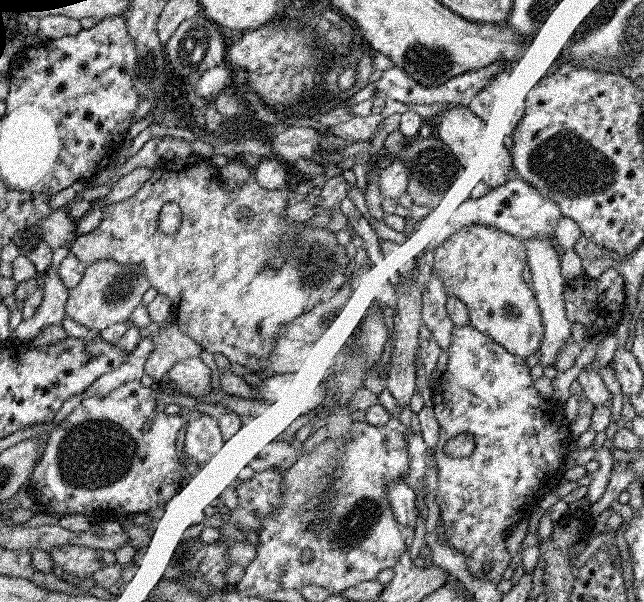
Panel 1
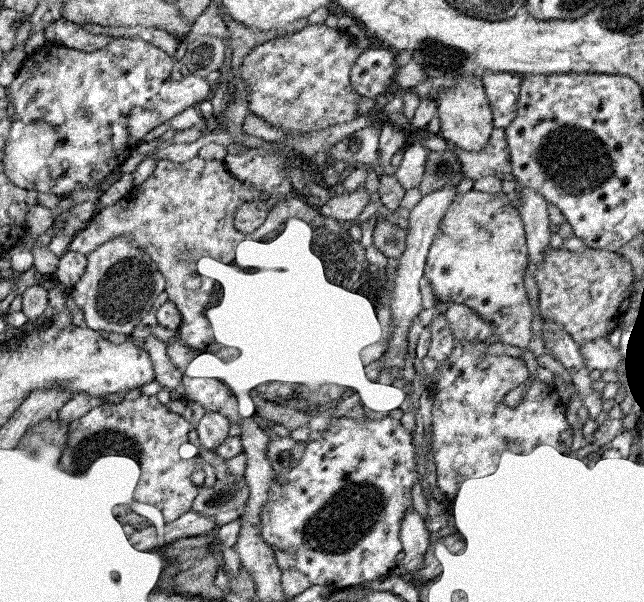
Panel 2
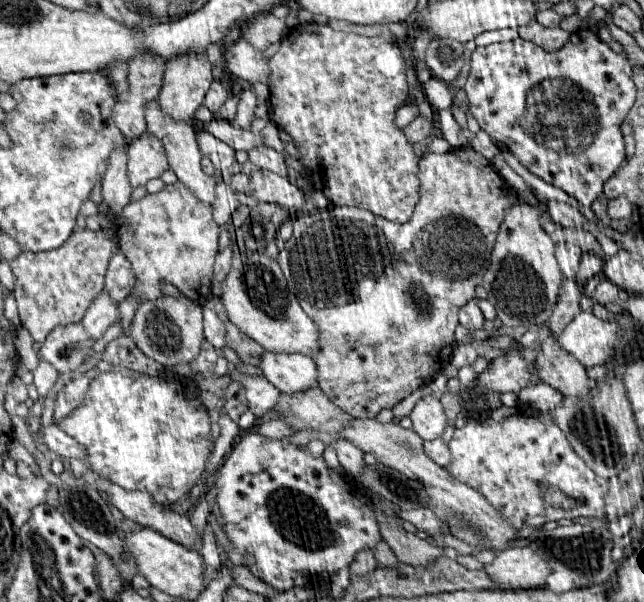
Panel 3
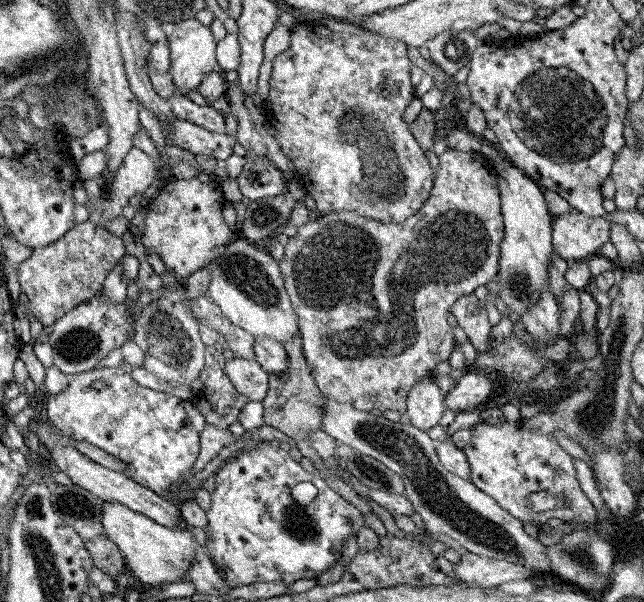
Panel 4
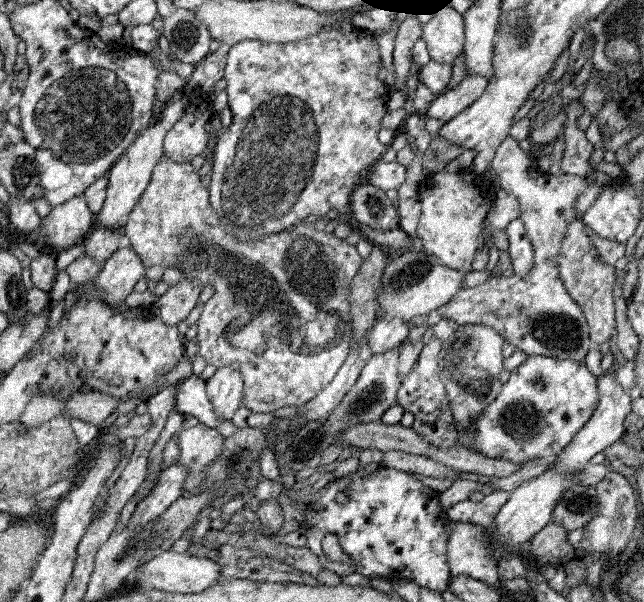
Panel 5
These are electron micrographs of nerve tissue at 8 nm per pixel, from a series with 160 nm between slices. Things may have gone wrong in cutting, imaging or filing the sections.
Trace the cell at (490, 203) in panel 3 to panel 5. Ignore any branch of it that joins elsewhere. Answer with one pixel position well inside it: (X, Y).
(281, 308)

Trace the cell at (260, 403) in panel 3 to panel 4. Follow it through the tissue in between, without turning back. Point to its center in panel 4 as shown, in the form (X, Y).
(247, 376)

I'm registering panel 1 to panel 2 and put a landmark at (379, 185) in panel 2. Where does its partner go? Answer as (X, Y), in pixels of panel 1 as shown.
(373, 181)

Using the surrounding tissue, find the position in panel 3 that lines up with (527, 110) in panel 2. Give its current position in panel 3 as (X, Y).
(116, 110)

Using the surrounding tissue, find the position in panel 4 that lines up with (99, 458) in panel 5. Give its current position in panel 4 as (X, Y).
(544, 458)

